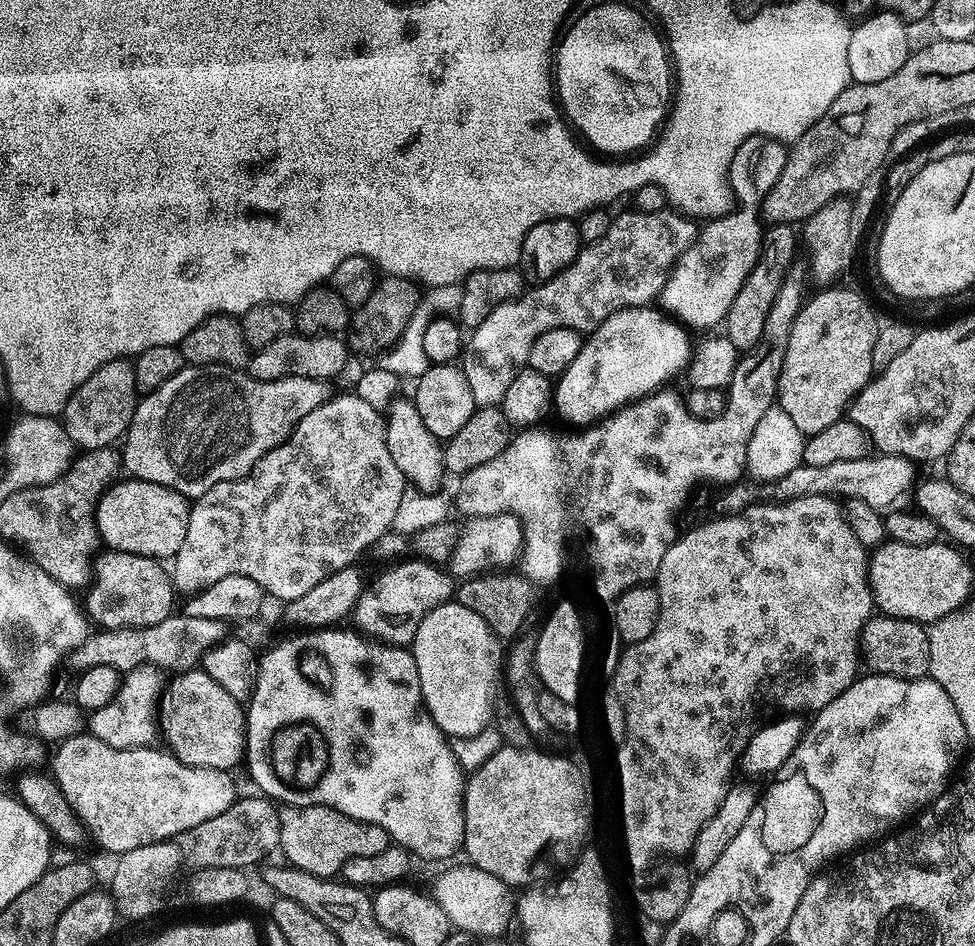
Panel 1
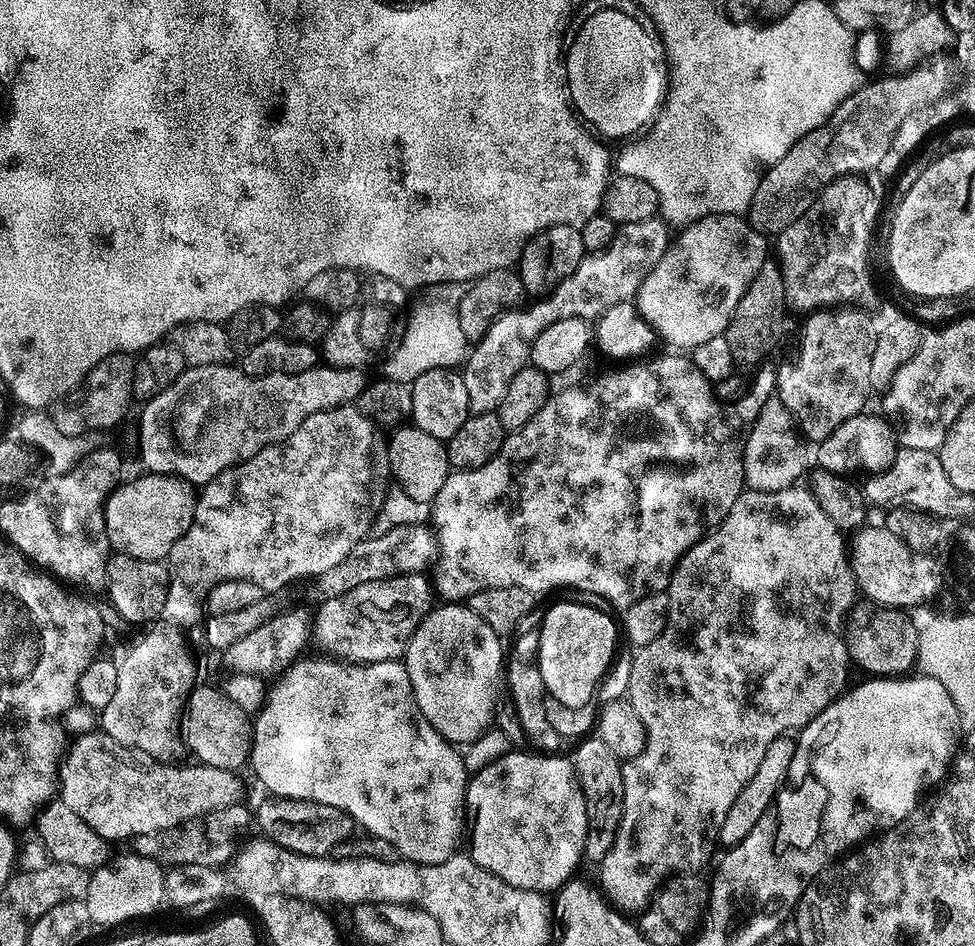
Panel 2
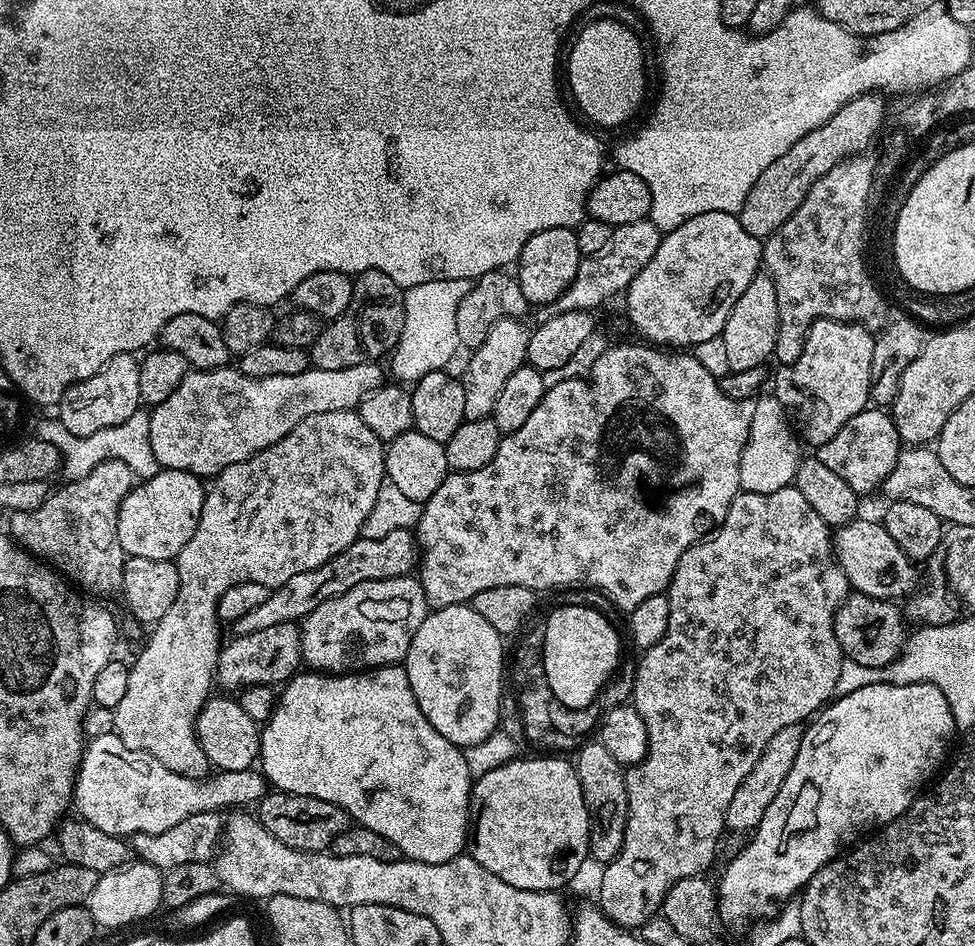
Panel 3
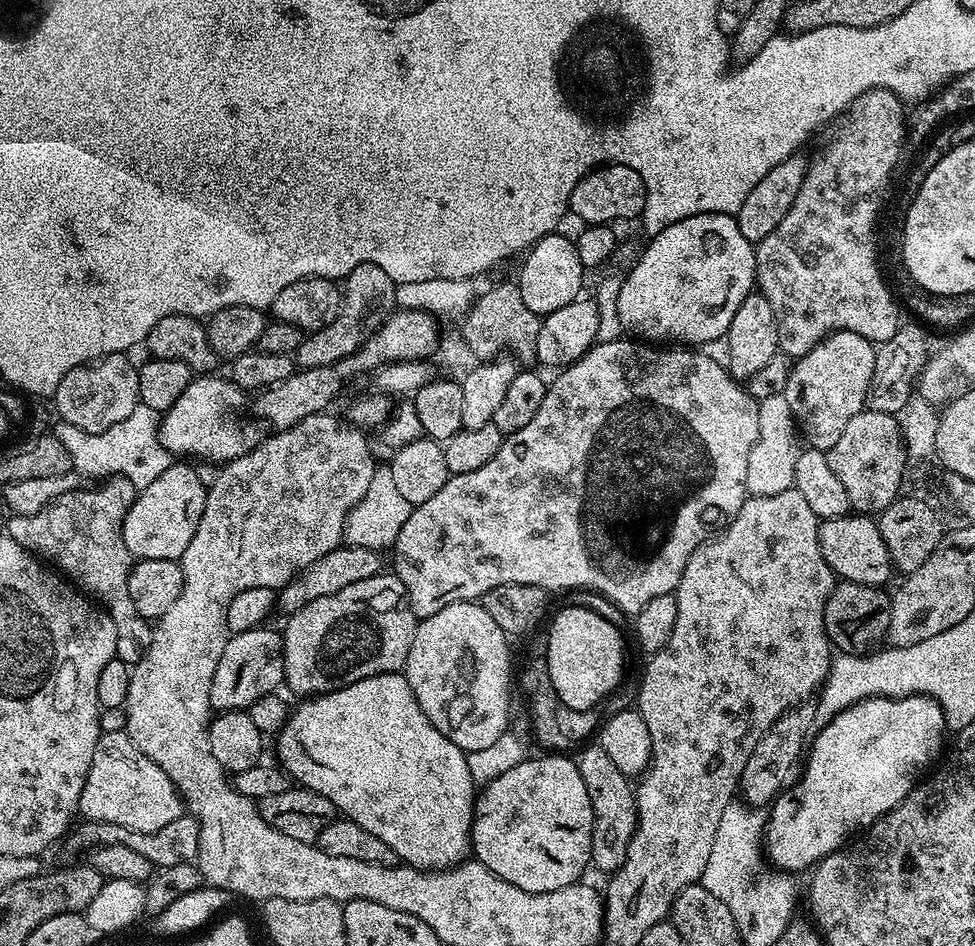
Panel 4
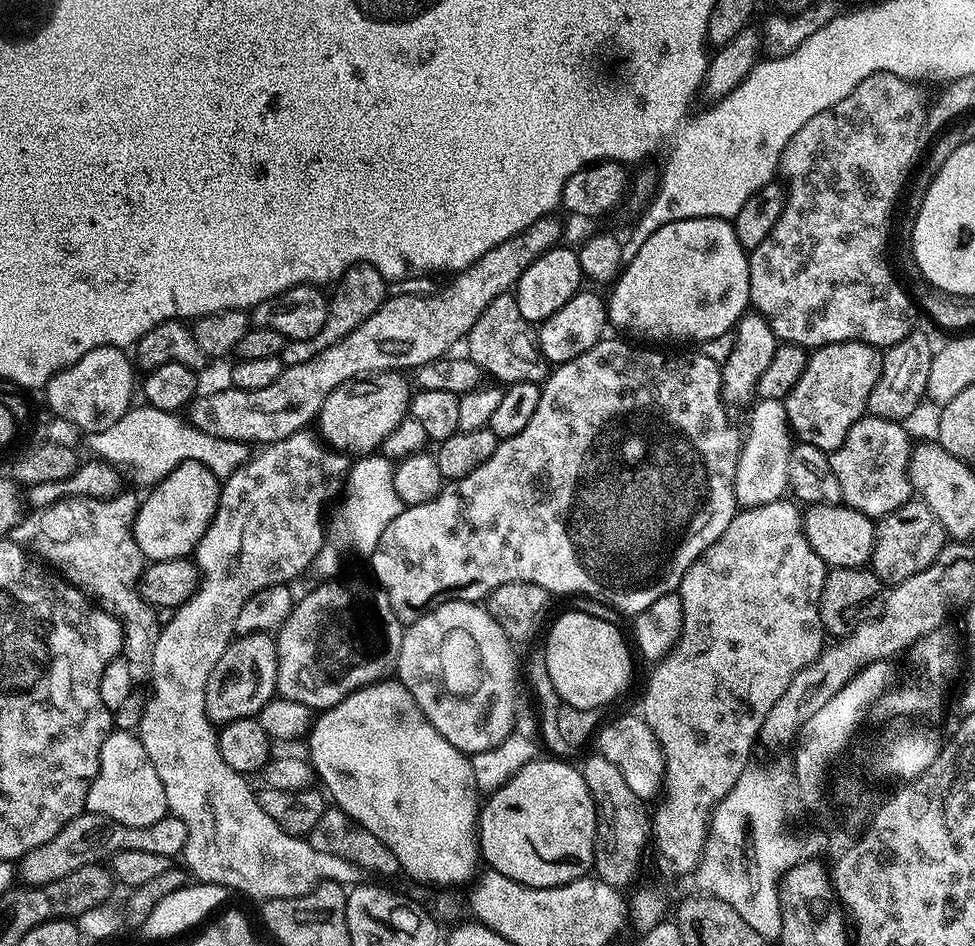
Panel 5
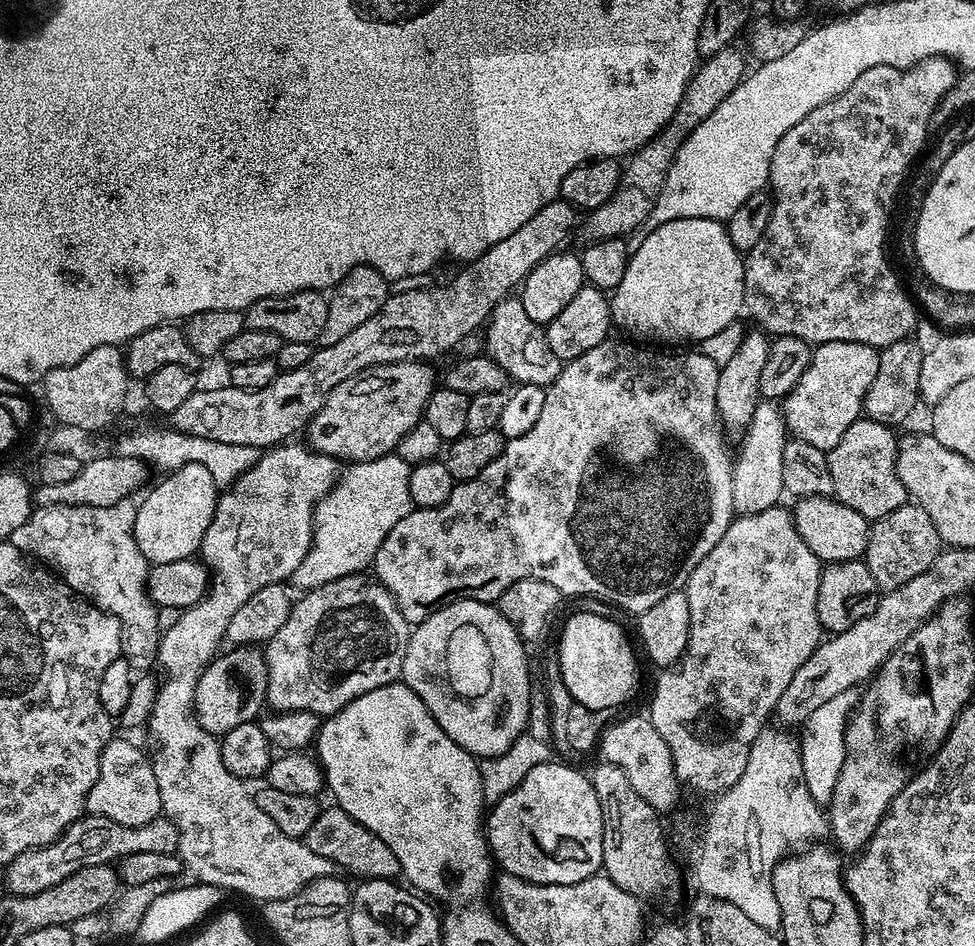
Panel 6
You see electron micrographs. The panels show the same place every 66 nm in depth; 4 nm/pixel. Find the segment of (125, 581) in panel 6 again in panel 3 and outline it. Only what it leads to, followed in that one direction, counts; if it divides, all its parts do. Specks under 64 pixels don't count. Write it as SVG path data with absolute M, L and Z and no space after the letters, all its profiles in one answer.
M117 460L96 464L84 477L69 479L60 489L49 494L37 509L29 512L13 512L6 520L7 531L12 539L31 555L47 562L57 573L64 573L69 581L77 580L92 592L119 593L124 580L126 553L115 542L109 544L75 544L72 532L115 533L116 514L122 498L134 486L134 475L130 466Z

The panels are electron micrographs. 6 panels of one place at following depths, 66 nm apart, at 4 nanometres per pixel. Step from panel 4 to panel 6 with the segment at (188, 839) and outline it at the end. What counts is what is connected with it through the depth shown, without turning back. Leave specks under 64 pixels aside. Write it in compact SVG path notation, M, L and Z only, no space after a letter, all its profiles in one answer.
M87 814L74 821L54 842L41 848L31 848L18 858L14 858L3 869L4 884L13 896L38 894L58 886L70 874L78 874L82 866L112 864L130 854L157 853L170 854L180 846L180 831L174 822L167 818L157 818L146 822L146 826L122 826L122 822L110 822L110 818Z

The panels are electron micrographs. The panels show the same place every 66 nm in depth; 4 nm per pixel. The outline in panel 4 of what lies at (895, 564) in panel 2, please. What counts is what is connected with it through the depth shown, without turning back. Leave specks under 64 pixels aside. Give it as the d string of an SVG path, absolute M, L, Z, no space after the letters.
M849 514L820 520L820 545L826 562L840 580L884 586L894 576L892 559L886 550L886 542L882 542L880 525L871 515Z

